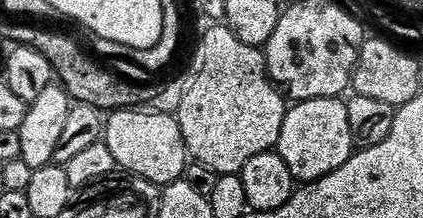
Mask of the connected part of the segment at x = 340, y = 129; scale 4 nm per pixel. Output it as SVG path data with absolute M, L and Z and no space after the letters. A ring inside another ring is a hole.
M341 98L295 102L284 117L284 129L280 129L276 150L284 157L288 169L292 169L292 177L302 185L315 183L320 177L328 177L328 173L340 169L356 150L345 102Z

